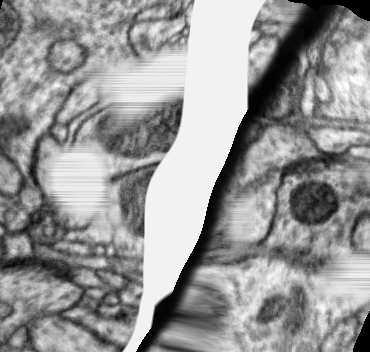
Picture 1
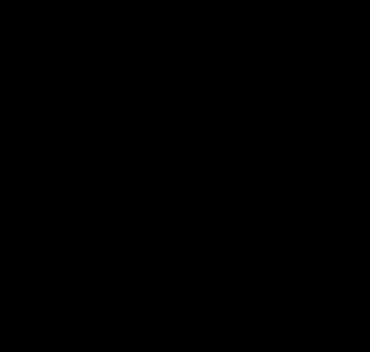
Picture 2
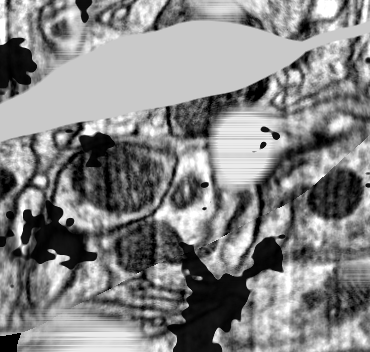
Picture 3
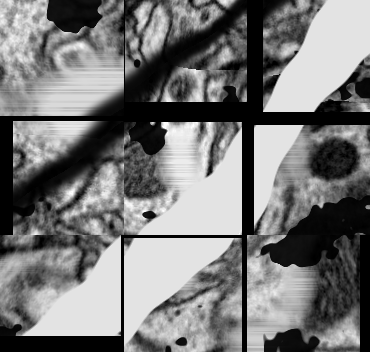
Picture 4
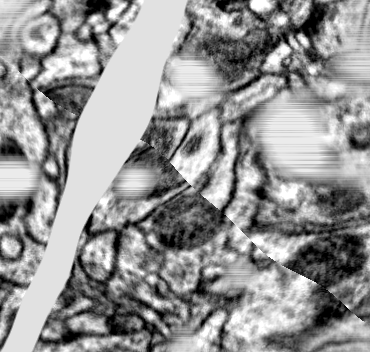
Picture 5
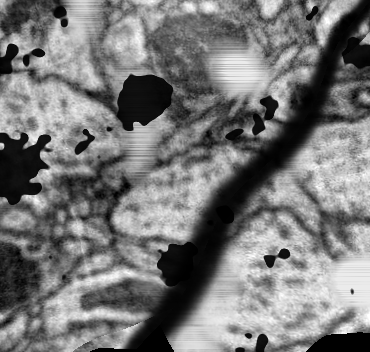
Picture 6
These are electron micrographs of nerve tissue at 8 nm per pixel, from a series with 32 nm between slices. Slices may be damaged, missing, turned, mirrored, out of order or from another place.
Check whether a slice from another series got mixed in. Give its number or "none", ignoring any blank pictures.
6

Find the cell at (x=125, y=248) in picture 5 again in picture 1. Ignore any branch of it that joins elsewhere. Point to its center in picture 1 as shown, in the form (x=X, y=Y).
(x=101, y=230)

